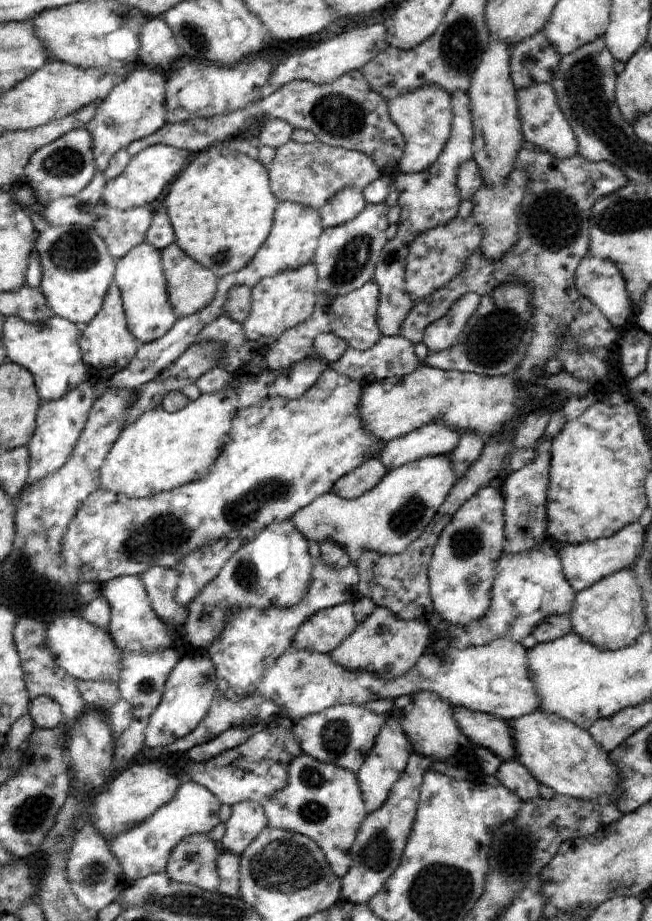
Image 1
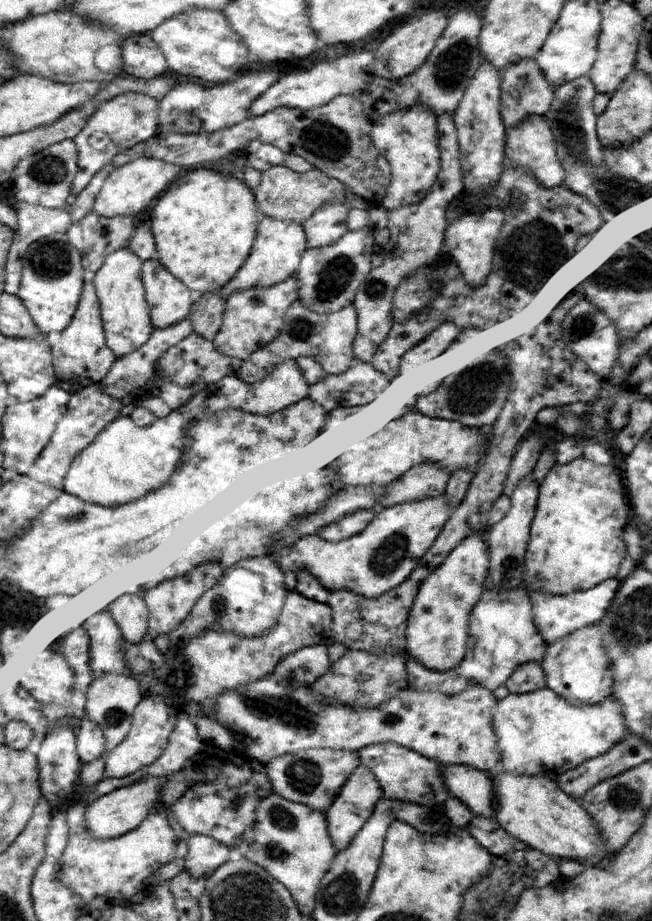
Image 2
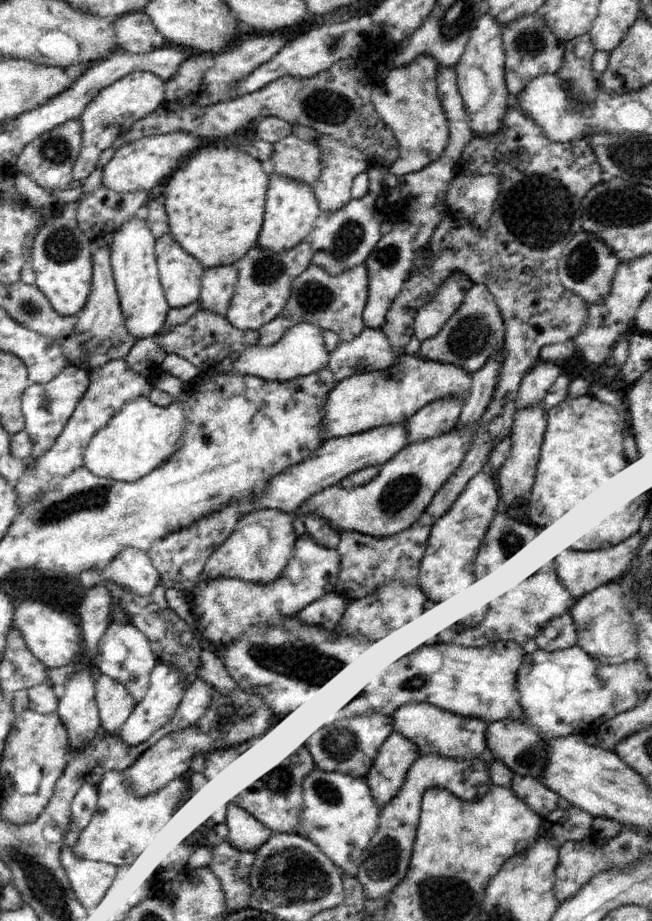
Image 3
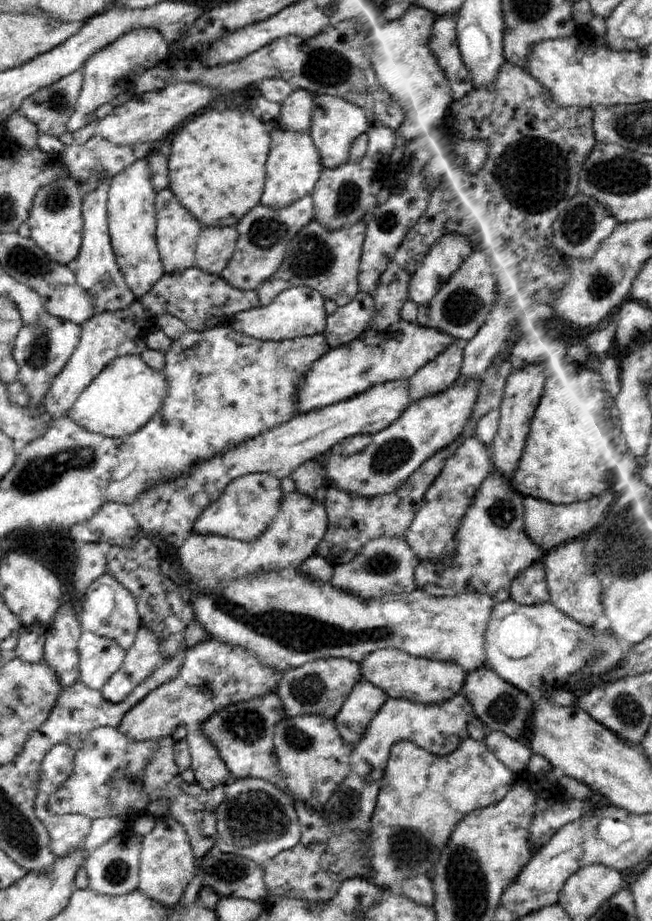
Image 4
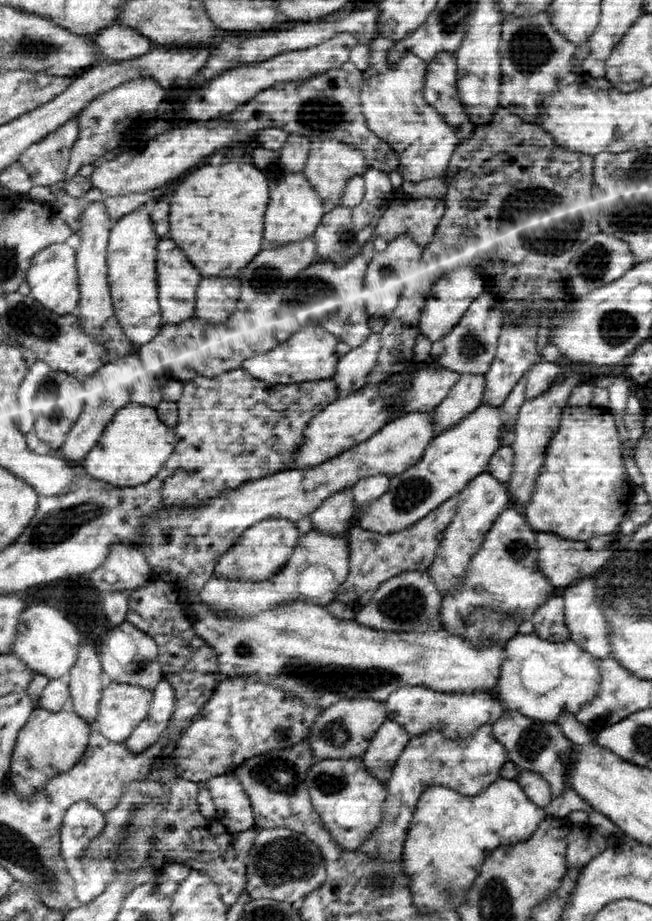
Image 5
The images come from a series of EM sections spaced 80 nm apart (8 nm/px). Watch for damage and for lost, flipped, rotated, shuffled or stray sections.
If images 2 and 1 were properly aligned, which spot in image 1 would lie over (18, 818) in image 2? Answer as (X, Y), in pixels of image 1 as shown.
(53, 794)

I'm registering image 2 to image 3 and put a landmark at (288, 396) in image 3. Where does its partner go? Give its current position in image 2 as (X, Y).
(269, 427)

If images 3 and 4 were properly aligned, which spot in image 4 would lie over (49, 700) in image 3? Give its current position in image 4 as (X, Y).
(36, 655)

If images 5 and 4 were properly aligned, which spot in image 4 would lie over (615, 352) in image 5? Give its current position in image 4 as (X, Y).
(595, 310)

